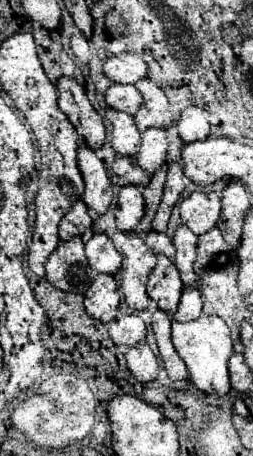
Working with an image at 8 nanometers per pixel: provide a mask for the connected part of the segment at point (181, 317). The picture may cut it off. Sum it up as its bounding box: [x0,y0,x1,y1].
[173,286,201,322]

